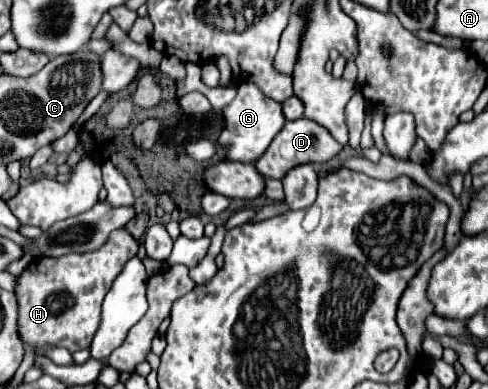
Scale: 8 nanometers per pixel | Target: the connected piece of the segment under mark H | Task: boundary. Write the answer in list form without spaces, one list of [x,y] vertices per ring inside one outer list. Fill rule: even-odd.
[[[112,231],[108,243],[98,251],[84,255],[64,255],[64,257],[38,257],[16,277],[16,297],[18,297],[18,335],[22,343],[32,345],[34,351],[44,351],[44,347],[66,347],[70,353],[90,347],[92,337],[100,323],[100,307],[106,291],[112,287],[114,279],[120,275],[124,263],[138,251],[138,241],[126,231]]]

